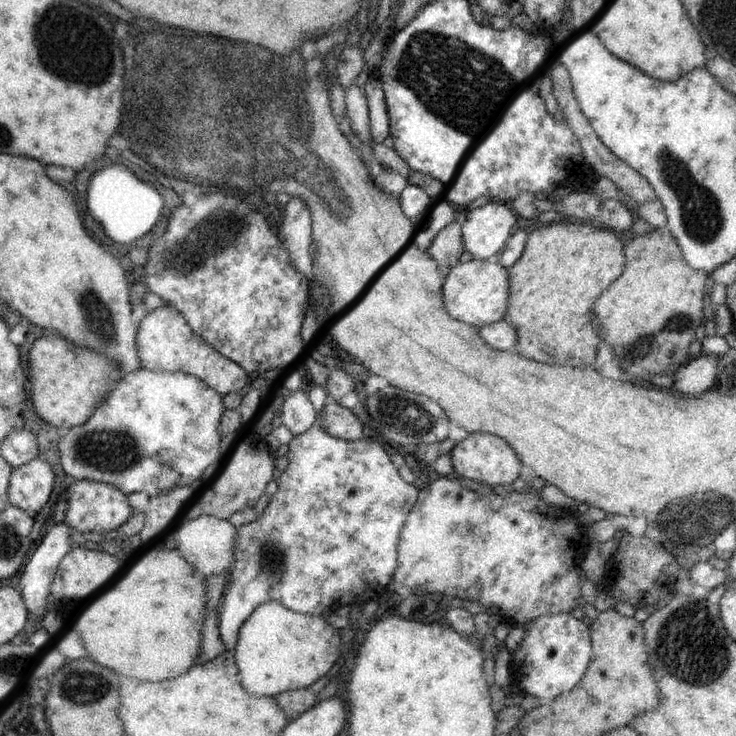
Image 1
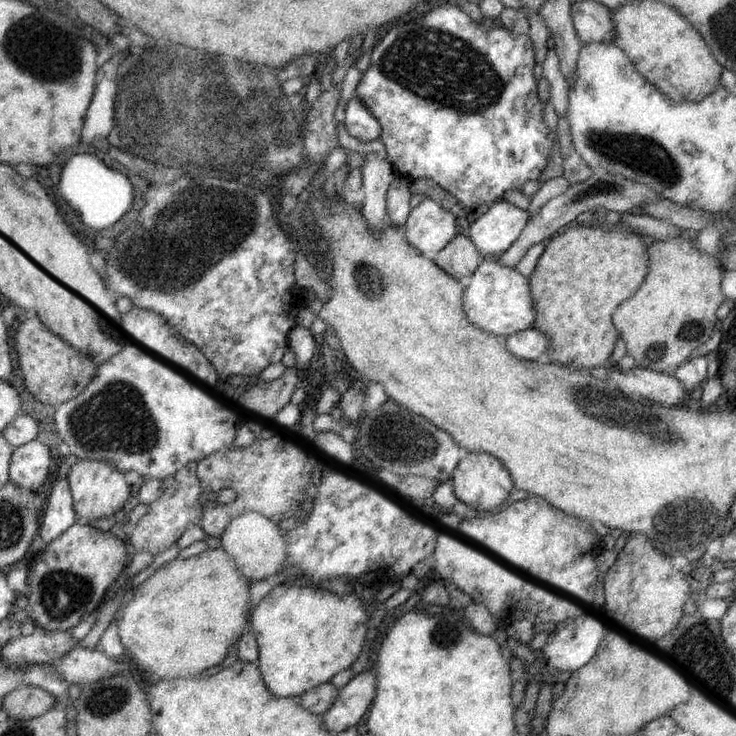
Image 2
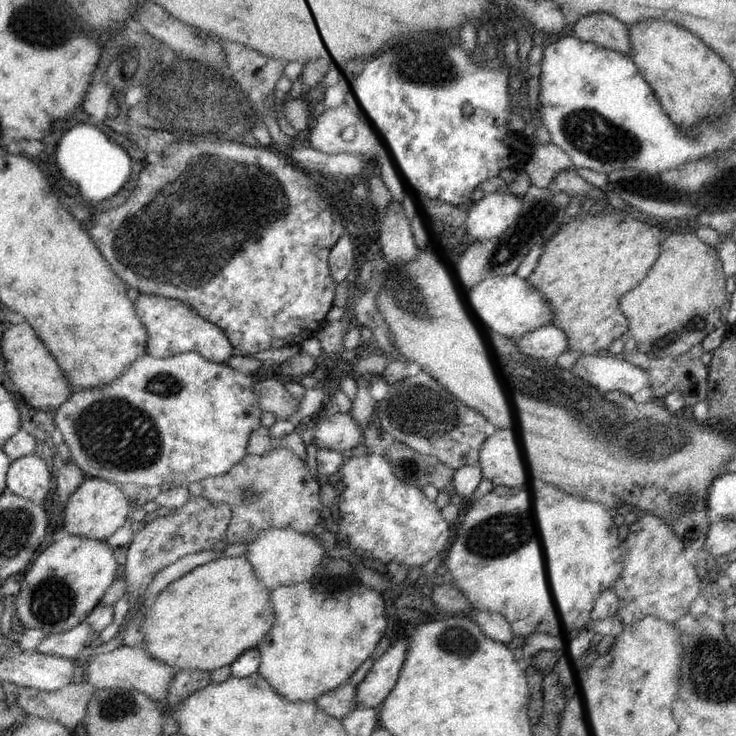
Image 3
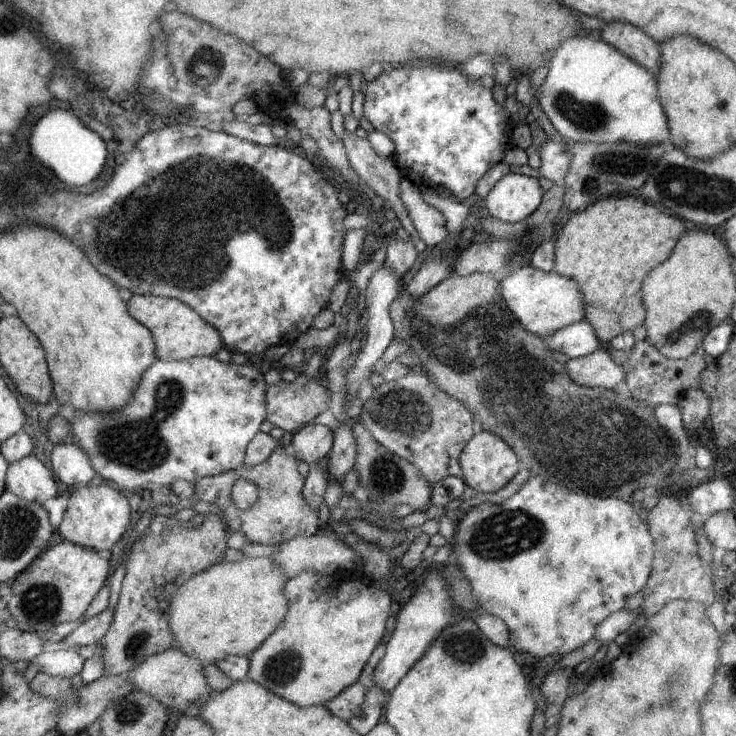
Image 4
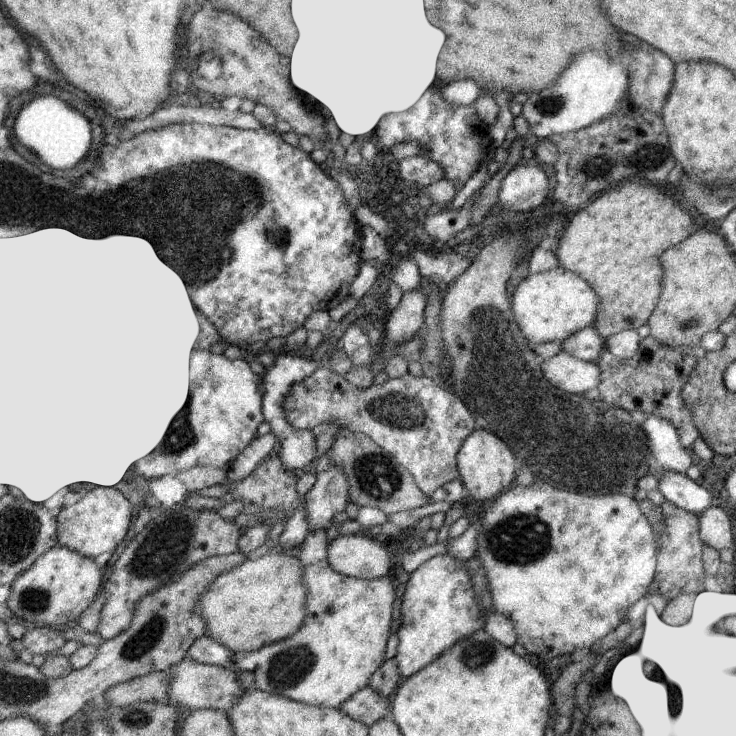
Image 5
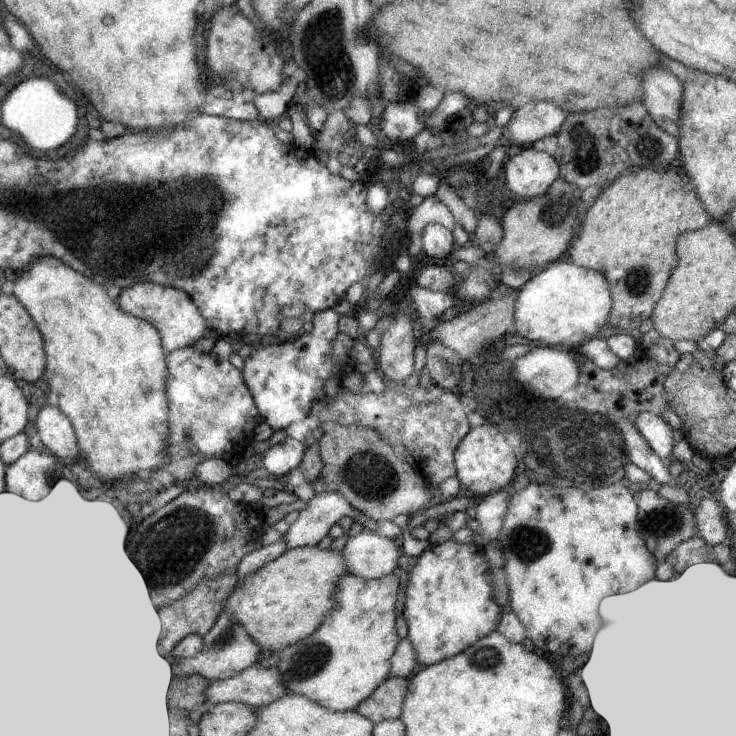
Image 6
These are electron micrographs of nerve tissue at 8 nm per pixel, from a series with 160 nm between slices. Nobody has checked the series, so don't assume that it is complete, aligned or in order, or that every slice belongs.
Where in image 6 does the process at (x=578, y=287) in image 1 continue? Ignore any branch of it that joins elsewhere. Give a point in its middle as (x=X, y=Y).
(x=629, y=233)

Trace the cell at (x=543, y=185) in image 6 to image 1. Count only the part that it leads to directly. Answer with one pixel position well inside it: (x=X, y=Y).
(x=487, y=229)

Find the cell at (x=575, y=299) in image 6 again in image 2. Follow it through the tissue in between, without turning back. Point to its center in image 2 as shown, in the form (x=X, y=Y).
(x=497, y=299)

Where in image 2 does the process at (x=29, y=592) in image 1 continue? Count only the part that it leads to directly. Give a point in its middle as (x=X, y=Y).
(x=60, y=515)

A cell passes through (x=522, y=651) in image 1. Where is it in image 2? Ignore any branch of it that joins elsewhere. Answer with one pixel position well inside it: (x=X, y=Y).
(x=574, y=642)

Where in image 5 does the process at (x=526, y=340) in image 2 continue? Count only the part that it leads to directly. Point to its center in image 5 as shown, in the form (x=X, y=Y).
(x=587, y=345)

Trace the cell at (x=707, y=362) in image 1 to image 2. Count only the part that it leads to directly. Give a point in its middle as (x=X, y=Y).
(x=660, y=388)

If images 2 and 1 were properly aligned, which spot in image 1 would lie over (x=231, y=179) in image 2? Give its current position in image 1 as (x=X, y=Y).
(x=247, y=178)

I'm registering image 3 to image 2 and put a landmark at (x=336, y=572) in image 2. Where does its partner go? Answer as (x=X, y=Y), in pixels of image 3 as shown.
(x=336, y=581)

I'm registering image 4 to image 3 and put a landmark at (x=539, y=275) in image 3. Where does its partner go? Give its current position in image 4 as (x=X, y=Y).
(x=552, y=270)

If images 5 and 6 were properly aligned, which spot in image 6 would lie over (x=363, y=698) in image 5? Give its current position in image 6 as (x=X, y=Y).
(x=363, y=698)

